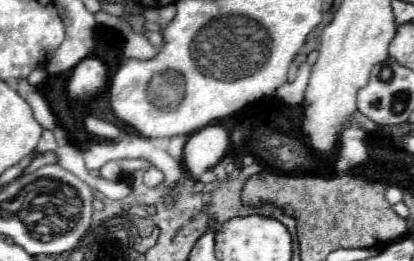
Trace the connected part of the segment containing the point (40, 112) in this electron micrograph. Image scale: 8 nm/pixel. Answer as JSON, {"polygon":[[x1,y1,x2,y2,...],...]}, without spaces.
{"polygon":[[27,79,17,81,17,91,19,91,19,95,31,105,35,119,37,119,45,129,53,129,53,127,57,125,57,123,55,123,55,117,53,117,53,113,51,113,51,109,49,109,49,103,45,101,45,97,43,97,35,87,31,87,31,85,27,83]]}

